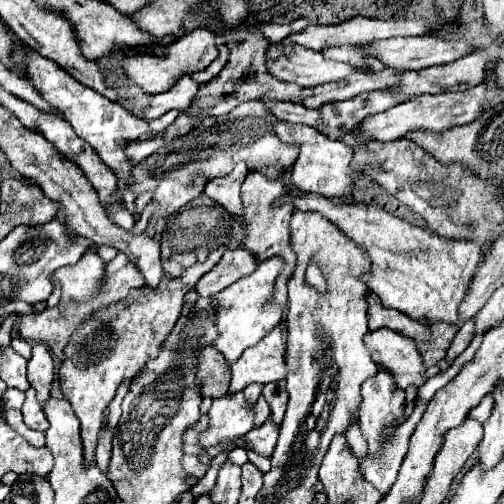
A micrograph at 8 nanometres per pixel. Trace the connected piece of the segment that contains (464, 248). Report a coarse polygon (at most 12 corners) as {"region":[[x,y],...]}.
{"region":[[284,197],[364,247],[384,307],[458,323],[486,255],[380,207]]}

